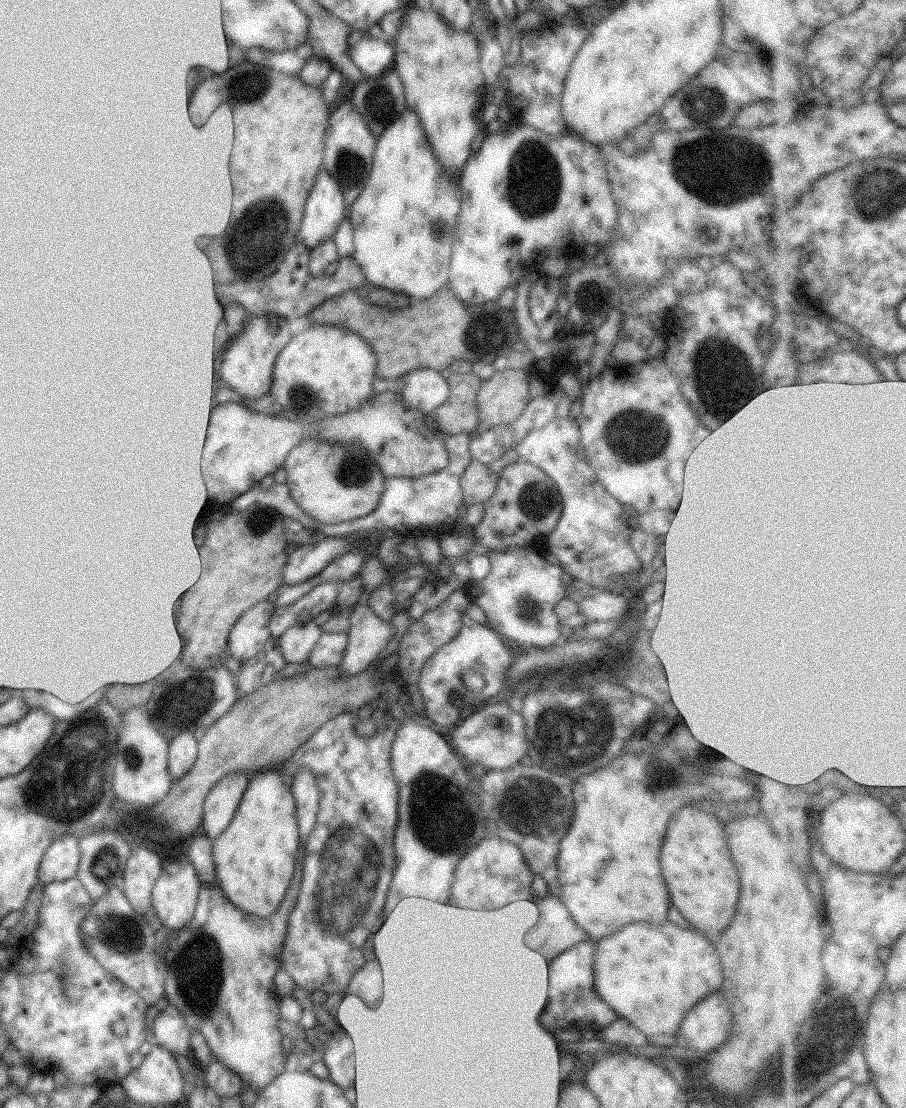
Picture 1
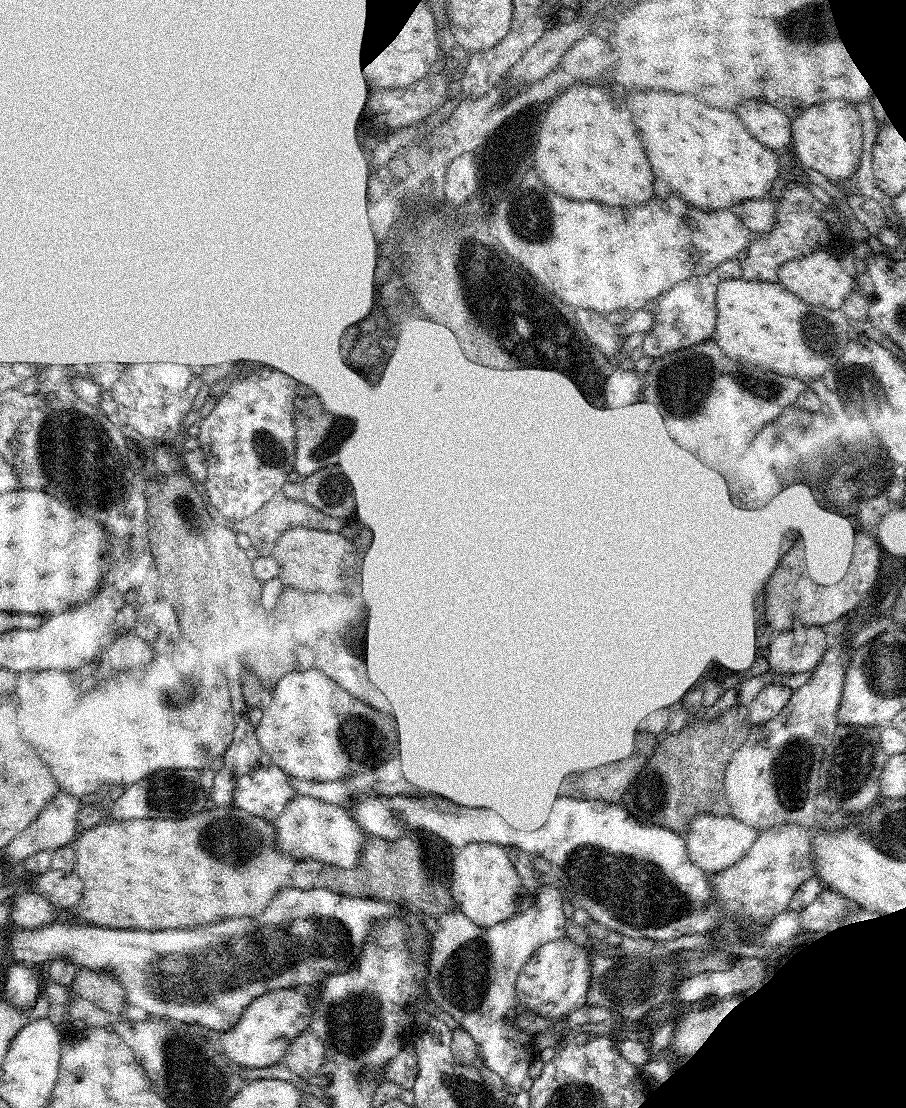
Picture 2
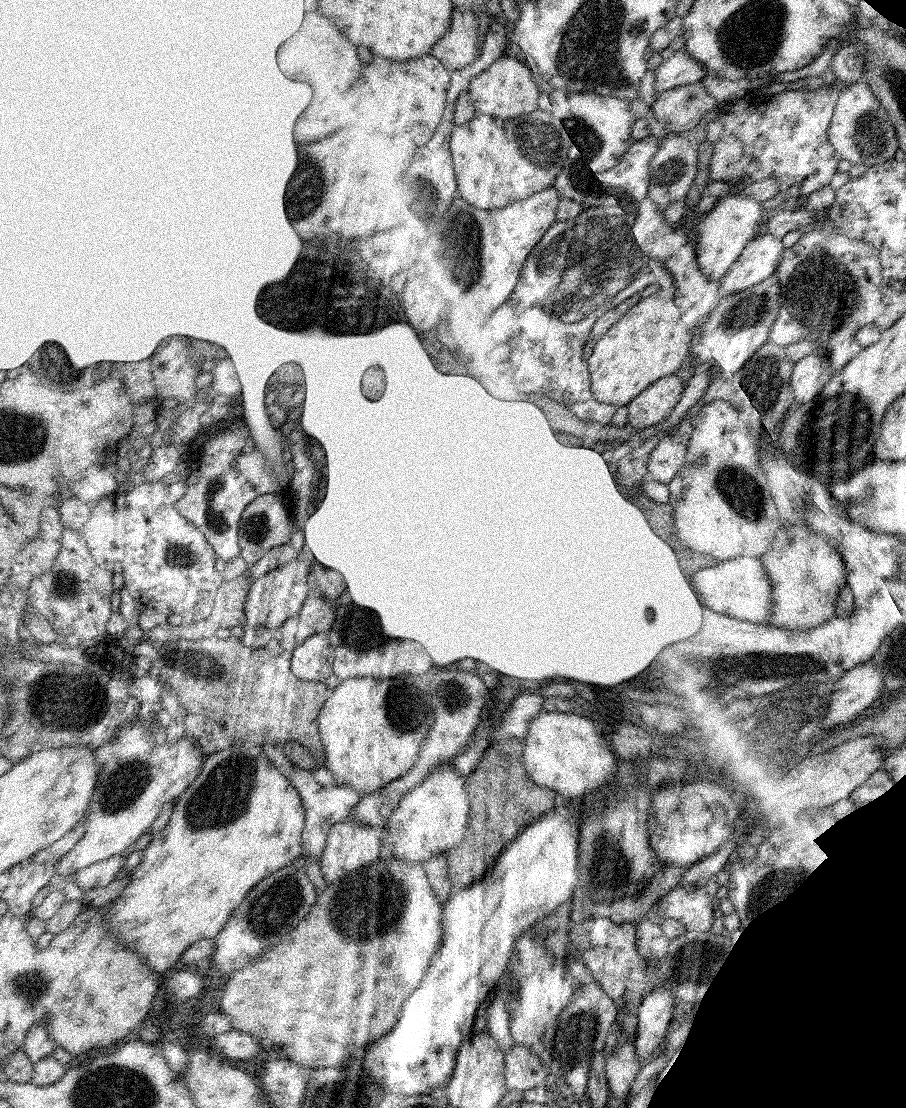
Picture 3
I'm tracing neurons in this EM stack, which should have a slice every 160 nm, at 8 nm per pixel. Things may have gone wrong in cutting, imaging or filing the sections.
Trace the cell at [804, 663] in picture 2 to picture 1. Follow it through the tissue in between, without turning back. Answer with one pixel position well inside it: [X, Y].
[219, 807]

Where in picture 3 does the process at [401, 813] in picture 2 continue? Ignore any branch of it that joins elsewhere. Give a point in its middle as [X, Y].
[731, 657]

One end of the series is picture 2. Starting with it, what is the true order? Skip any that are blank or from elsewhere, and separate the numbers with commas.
2, 3, 1

